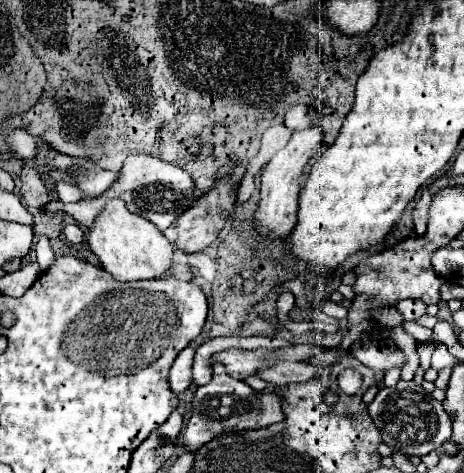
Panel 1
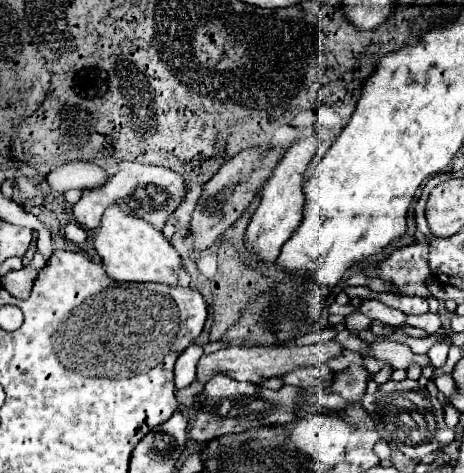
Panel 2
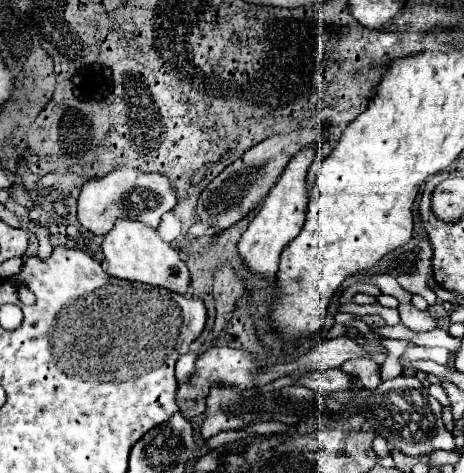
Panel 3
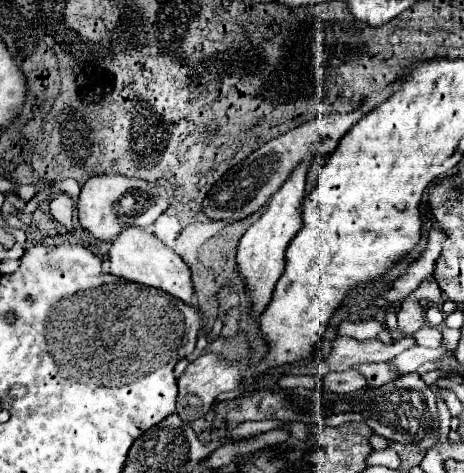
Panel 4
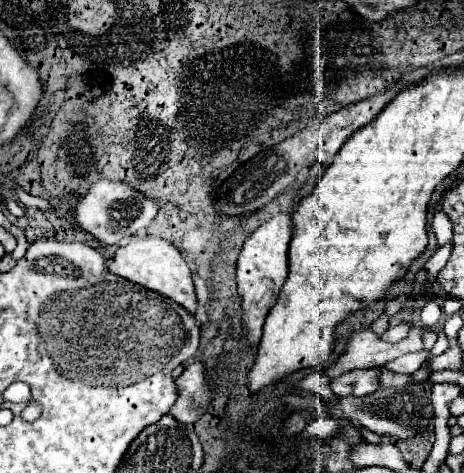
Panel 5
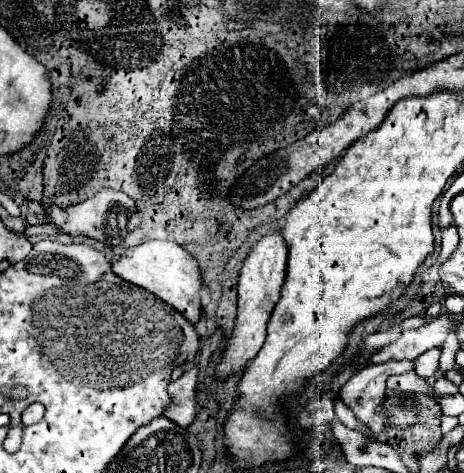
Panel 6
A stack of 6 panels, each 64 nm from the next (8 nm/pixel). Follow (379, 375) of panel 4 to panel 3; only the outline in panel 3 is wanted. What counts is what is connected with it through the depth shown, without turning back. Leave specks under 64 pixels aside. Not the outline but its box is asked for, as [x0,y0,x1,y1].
[341,358,382,390]

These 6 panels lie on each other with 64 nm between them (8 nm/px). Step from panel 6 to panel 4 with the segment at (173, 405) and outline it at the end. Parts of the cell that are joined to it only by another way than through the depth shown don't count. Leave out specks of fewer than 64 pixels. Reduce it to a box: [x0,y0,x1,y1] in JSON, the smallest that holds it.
[176,354,242,422]

